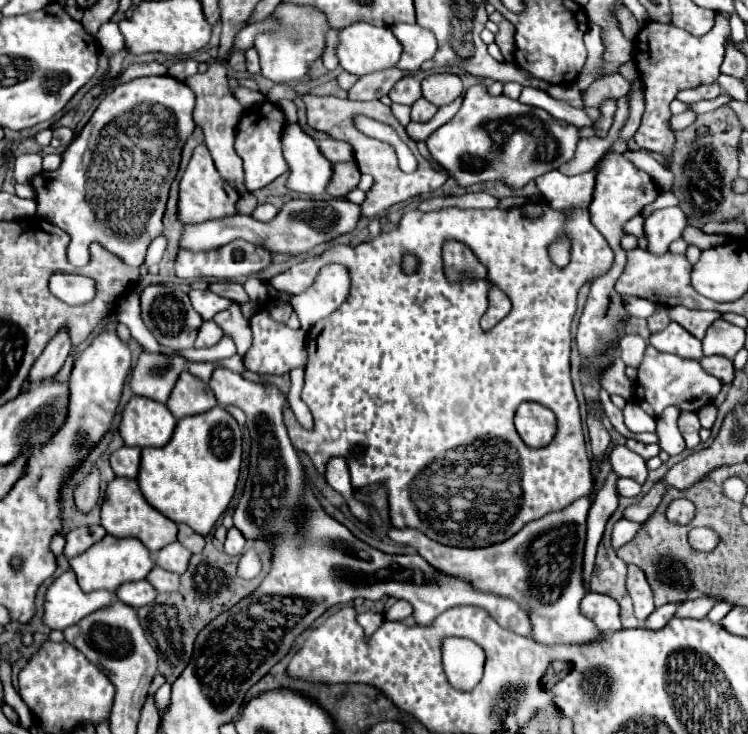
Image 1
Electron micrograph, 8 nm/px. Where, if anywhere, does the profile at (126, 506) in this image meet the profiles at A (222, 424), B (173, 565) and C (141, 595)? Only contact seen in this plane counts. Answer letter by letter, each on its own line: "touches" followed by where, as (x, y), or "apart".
A: touches (152, 505)
B: touches (164, 545)
C: apart

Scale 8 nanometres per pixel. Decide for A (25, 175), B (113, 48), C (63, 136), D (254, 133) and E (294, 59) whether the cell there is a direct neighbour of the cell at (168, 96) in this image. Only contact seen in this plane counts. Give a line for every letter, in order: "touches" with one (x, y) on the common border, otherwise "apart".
A: touches (35, 175)
B: apart
C: touches (71, 142)
D: apart
E: apart

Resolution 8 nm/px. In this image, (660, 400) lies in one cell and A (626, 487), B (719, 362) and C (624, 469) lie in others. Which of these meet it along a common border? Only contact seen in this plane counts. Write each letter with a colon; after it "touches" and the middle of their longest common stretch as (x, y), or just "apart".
A: apart
B: touches (710, 373)
C: apart

